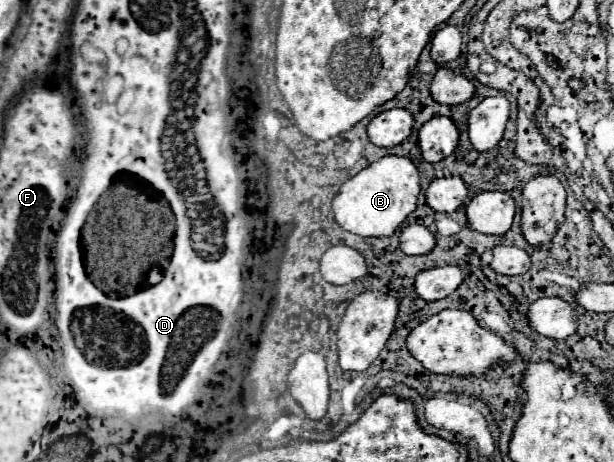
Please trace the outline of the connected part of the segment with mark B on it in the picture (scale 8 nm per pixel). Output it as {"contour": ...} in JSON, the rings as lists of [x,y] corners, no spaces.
{"contour":[[[387,155],[355,177],[347,179],[333,199],[335,221],[349,233],[361,237],[391,237],[397,227],[417,209],[421,195],[421,173],[407,157]]]}

